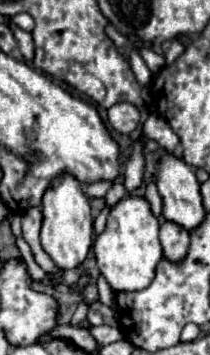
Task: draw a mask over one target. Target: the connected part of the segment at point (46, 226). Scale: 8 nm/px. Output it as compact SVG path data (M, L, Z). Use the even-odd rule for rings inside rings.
M70 174L58 176L42 198L42 216L44 220L42 220L40 240L46 254L54 260L54 264L60 270L72 270L72 268L82 266L82 262L86 260L90 252L92 234L94 234L90 202L82 192L82 184Z

